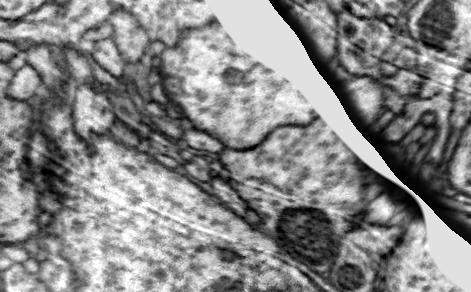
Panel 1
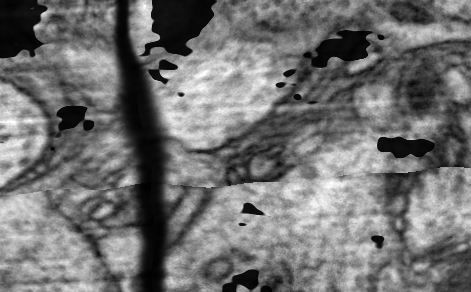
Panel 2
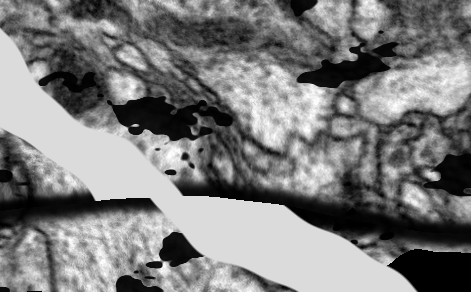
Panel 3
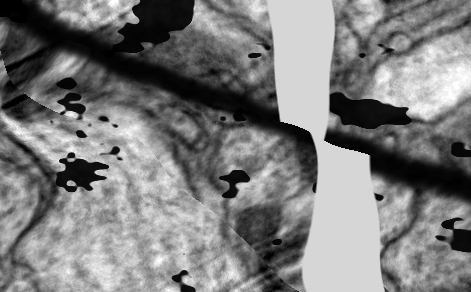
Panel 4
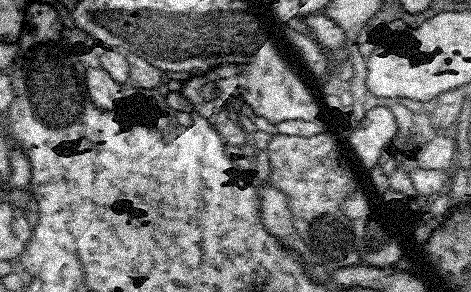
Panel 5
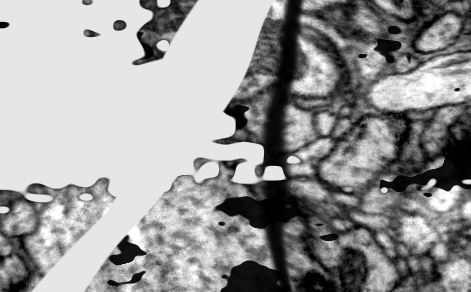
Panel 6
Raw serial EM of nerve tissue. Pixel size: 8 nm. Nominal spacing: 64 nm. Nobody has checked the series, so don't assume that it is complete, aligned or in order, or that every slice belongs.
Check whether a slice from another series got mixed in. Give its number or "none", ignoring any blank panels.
none

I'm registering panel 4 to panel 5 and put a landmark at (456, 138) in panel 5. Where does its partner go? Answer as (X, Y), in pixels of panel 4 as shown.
(460, 161)

